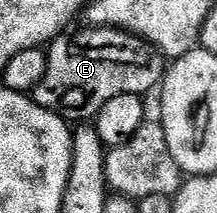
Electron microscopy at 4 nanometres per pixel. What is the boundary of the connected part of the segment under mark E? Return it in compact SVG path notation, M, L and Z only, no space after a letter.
M86 28L83 34L75 38L59 36L49 43L46 56L46 71L44 80L32 91L32 97L40 108L60 116L68 124L86 124L98 117L100 108L108 104L108 100L125 94L146 96L150 89L161 83L167 69L168 62L154 47L136 38L132 34L109 28Z

